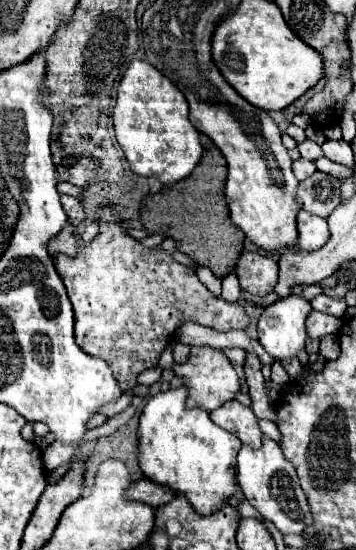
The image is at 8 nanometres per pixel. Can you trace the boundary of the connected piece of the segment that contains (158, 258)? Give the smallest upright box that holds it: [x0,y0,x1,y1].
[54,204,250,390]

